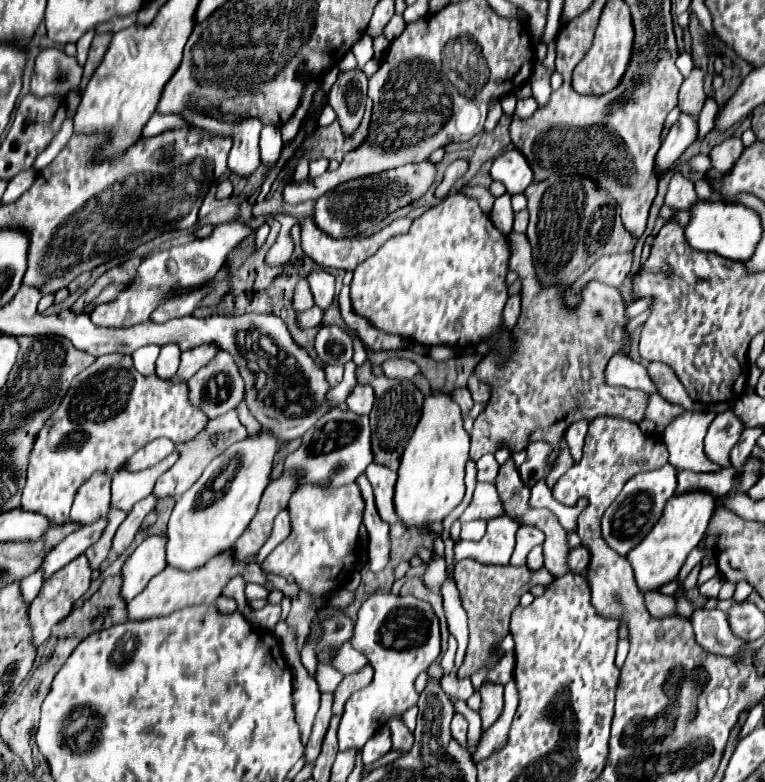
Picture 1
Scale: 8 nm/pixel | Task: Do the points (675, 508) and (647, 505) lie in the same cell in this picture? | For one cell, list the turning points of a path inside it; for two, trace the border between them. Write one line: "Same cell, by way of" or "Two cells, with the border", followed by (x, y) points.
Two cells, with the border (627, 556), (634, 547), (639, 546), (643, 542), (644, 537), (648, 535), (652, 527), (656, 526), (658, 519), (662, 516), (666, 503), (675, 494)

